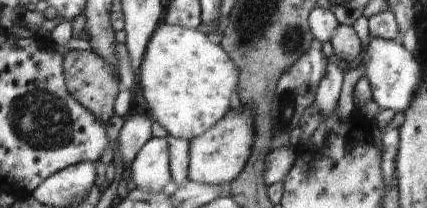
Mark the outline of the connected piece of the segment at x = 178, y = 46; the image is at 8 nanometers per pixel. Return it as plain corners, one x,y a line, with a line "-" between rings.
161,22
147,42
145,54
139,68
138,82
143,89
143,98
149,106
150,115
168,133
169,137
187,141
200,137
223,121
231,109
231,96
239,91
240,68
220,44
213,44
209,35
198,29
181,28

